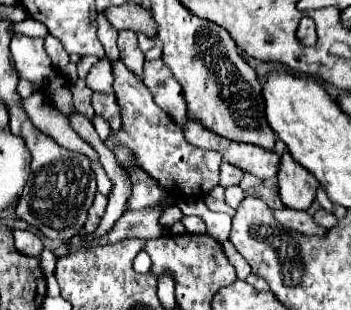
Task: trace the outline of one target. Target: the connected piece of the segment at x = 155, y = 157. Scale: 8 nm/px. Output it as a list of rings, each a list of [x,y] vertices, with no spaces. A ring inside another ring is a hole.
[[[116,61],[112,69],[114,93],[122,113],[122,129],[118,133],[110,133],[106,147],[110,141],[126,145],[126,149],[134,153],[134,161],[138,161],[138,165],[142,165],[142,169],[146,169],[146,173],[168,191],[174,191],[182,197],[204,197],[210,193],[220,181],[220,153],[190,145],[182,129],[152,101],[152,93],[146,89],[146,85],[142,85],[142,79],[130,73],[122,61]]]

